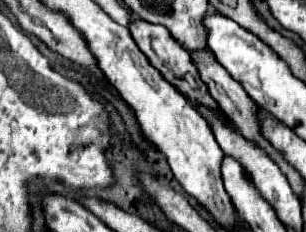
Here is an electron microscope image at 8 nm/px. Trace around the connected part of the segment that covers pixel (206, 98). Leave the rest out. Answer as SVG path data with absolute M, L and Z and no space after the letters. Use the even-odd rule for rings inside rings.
M136 17L132 23L130 23L130 33L136 41L136 45L140 47L140 51L148 57L148 61L164 75L166 81L170 81L190 103L200 103L200 105L208 105L212 109L218 111L218 105L216 101L210 97L206 85L202 83L200 75L198 75L198 69L194 67L194 63L190 61L190 55L186 49L182 49L182 45L178 45L178 41L174 41L174 37L170 37L170 31L162 25L156 25L156 23L148 23L148 21L142 21L140 17Z

